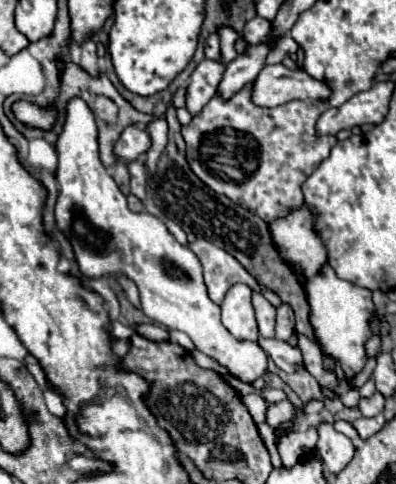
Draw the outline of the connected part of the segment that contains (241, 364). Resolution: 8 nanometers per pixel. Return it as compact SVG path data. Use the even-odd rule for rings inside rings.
M80 97L70 99L66 105L66 121L58 135L56 151L56 179L60 185L56 223L72 243L80 271L88 277L102 277L104 273L128 275L138 285L142 311L152 321L162 323L168 329L184 331L198 351L216 359L240 381L250 383L258 379L268 363L264 349L254 341L238 341L222 325L220 307L208 295L198 257L188 247L182 247L160 219L146 211L134 213L128 209L126 197L100 161L96 119ZM84 223L100 237L102 245L84 237Z

